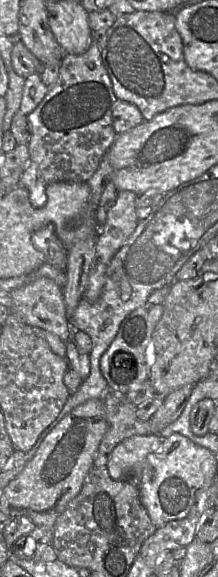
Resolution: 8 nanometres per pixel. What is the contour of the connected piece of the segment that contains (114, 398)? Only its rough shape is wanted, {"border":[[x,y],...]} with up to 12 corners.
{"border":[[109,390],[104,404],[108,430],[94,458],[107,466],[111,452],[134,435],[152,434],[149,420],[123,393]]}

